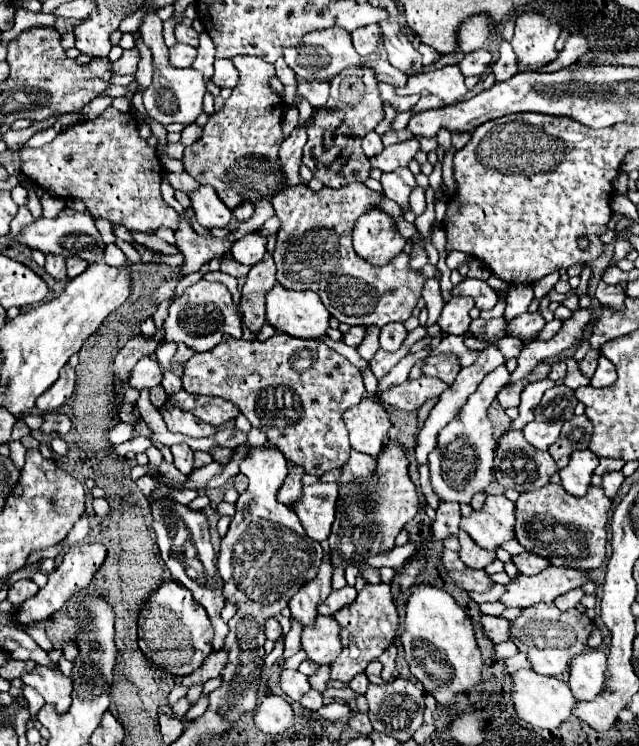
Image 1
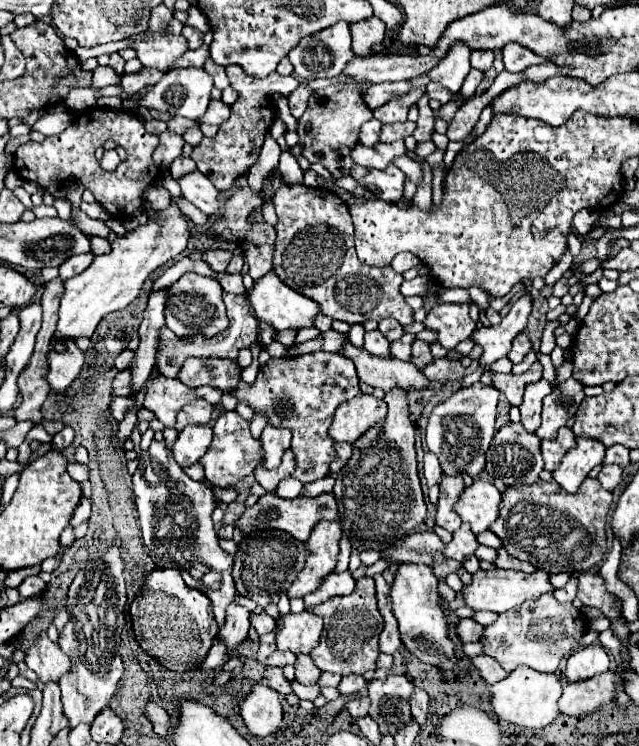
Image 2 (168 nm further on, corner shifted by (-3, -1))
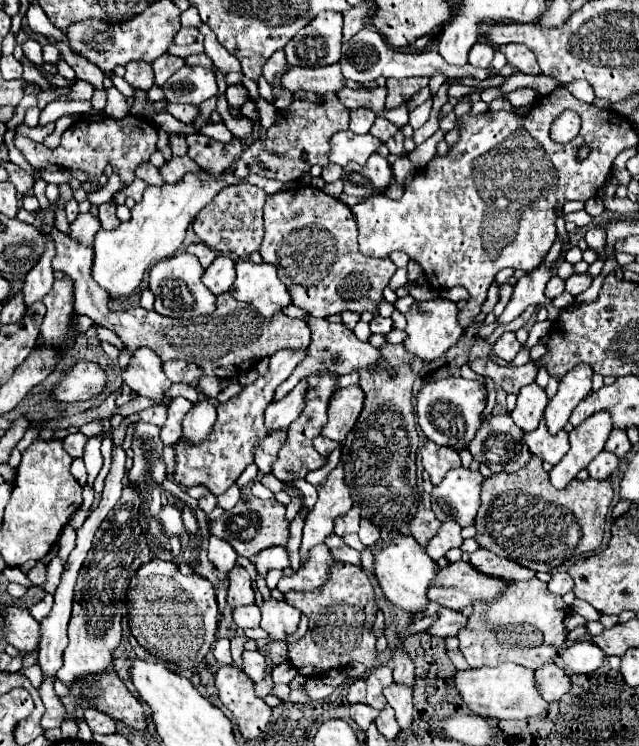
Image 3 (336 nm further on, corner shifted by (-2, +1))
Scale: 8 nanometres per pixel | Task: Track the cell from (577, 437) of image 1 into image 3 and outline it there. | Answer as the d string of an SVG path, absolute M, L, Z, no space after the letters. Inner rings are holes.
M544 419L540 421L538 429L524 433L524 441L526 441L530 453L540 455L544 461L548 461L552 465L556 465L568 451L568 433L562 429L560 433L550 435Z

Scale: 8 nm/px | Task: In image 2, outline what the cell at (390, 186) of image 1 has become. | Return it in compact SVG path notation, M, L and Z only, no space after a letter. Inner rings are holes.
M391 165L383 171L369 169L369 175L359 181L359 187L355 189L355 195L365 195L367 199L383 199L389 203L397 203L403 199L403 183L405 173Z

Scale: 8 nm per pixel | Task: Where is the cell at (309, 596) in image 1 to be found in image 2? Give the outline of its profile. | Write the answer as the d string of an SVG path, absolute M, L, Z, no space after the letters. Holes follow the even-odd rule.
M339 521L333 523L319 523L309 541L307 541L307 549L311 551L311 557L307 559L305 569L299 573L297 581L289 587L287 597L289 599L303 599L303 595L315 591L319 587L319 583L323 583L323 579L327 575L331 575L331 571L337 565L337 555L339 555L339 539L341 539L341 525Z

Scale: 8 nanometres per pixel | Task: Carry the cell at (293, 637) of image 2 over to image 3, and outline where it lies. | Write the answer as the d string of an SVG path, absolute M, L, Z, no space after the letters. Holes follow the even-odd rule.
M262 599L256 603L262 611L260 627L274 639L274 641L286 641L290 633L298 629L300 611L290 607L286 601L276 599Z

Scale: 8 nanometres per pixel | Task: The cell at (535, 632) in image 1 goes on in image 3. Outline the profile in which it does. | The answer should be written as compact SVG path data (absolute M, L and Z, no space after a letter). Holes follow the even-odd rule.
M536 577L510 583L498 601L474 601L472 609L474 613L468 617L466 627L462 627L462 633L458 633L460 653L470 667L494 667L504 661L512 661L522 667L536 669L548 663L566 641L562 621L568 613L568 605L564 605L562 597L550 593L548 585Z

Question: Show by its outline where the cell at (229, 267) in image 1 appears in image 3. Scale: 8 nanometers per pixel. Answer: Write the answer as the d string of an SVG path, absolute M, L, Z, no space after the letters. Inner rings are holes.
M192 243L192 245L186 247L186 251L192 253L192 255L196 255L196 257L200 259L200 263L202 263L204 269L206 269L206 267L214 261L214 257L216 257L216 251L210 249L210 247L204 245L204 243Z

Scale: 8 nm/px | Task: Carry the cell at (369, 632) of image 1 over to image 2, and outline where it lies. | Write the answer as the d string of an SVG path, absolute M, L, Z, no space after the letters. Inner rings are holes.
M371 577L359 579L355 593L347 597L329 599L327 603L321 603L315 609L311 609L311 613L319 615L325 623L319 647L311 651L311 657L321 671L339 675L363 675L365 671L375 669L375 661L379 657L379 633L383 631L383 617L377 607L375 581Z

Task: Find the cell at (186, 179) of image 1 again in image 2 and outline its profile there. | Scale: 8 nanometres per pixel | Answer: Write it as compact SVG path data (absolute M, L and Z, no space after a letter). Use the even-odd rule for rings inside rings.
M177 157L171 167L169 167L169 173L171 173L171 179L179 181L183 175L189 175L191 171L195 171L195 161L191 157Z

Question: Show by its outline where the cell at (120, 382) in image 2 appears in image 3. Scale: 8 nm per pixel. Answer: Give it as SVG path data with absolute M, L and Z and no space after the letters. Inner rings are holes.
M80 361L74 365L74 369L70 369L70 373L64 379L60 379L54 385L50 399L54 399L54 401L86 401L86 399L102 393L106 383L108 383L106 371L100 365Z

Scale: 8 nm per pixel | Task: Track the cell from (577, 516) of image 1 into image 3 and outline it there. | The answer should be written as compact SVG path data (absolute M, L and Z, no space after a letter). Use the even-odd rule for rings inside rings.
M530 457L528 465L514 471L514 473L492 473L482 483L482 495L480 495L480 507L474 519L474 525L478 529L476 543L482 549L488 549L500 557L510 557L512 561L518 561L520 565L532 569L532 571L552 571L560 567L566 559L578 557L584 553L592 553L602 543L606 523L606 513L612 503L612 483L596 481L596 479L572 479L566 489L558 491L550 485L548 473L542 469L540 457Z

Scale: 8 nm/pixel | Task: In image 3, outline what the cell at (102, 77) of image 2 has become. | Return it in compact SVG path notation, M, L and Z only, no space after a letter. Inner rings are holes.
M78 81L68 93L66 93L66 99L68 101L78 101L78 99L90 99L92 97L92 85L88 81Z

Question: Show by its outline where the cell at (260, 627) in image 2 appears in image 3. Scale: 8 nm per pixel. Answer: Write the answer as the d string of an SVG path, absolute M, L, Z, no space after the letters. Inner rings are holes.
M242 605L232 611L232 619L238 627L258 627L260 625L260 609L256 605Z

